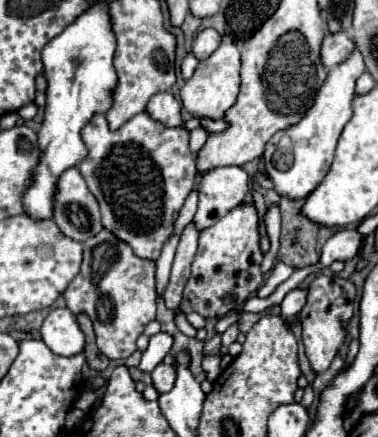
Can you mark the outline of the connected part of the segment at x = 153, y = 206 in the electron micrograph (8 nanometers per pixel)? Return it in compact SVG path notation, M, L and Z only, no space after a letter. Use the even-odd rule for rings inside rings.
M147 111L131 117L117 131L107 127L103 113L95 115L81 131L83 143L87 147L87 157L77 165L83 179L87 181L89 191L97 199L103 215L103 227L115 237L125 241L137 257L157 261L165 241L173 235L173 225L181 205L195 187L195 157L189 149L189 131L183 127L167 127L155 121Z

